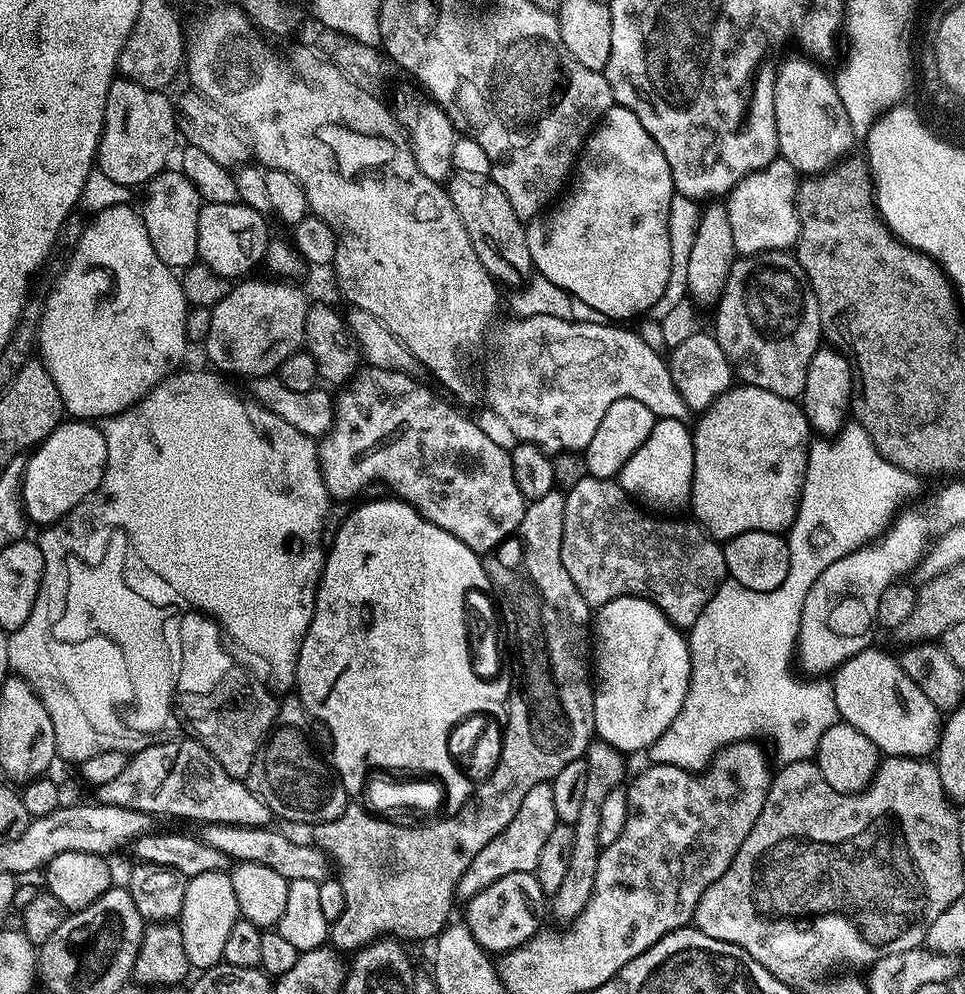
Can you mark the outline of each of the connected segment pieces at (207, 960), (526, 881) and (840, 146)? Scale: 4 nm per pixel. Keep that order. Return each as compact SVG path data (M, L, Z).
M211 871L187 879L186 894L183 896L183 908L180 911L178 927L183 936L183 946L189 965L197 971L204 971L221 963L230 932L240 919L240 910L225 871Z
M535 872L506 874L506 878L500 878L493 885L486 886L486 890L479 892L473 900L467 901L466 908L468 908L466 923L470 934L474 934L474 938L484 947L485 952L503 954L513 952L515 948L523 947L528 940L541 931L540 919L546 916L546 894L542 890Z
M800 56L782 61L776 72L770 118L776 124L776 147L782 159L790 162L797 173L815 174L849 155L854 137L842 100L838 98L835 79L829 73L827 76L817 61Z

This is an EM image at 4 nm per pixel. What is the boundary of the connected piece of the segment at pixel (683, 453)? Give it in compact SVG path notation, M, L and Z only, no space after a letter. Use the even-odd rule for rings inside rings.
M657 419L650 438L646 438L646 442L630 454L630 462L622 466L618 483L637 505L656 514L676 514L679 508L689 507L693 478L694 446L689 425L683 420Z

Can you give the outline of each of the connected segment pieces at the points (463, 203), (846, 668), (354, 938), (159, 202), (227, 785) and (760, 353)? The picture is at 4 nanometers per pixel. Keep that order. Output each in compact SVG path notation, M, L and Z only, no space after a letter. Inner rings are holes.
M456 172L447 183L446 191L454 210L458 210L458 218L462 218L462 226L466 226L466 234L470 234L471 245L482 266L497 283L513 288L523 287L530 280L534 269L524 233L525 221L514 214L510 198L502 194L491 175Z
M869 646L835 669L830 683L839 719L854 726L854 730L862 730L884 756L928 758L935 753L940 743L942 713L906 678L895 655L887 656Z
M553 490L550 494L542 494L542 498L531 501L525 507L524 517L518 529L518 537L520 536L520 560L518 557L512 556L513 541L511 539L503 540L491 554L483 557L484 569L492 583L495 599L498 601L498 612L502 617L503 627L505 629L508 627L508 632L512 635L513 642L520 647L520 664L524 667L525 678L536 683L516 684L508 688L508 719L503 725L501 758L498 760L497 768L493 770L493 773L485 781L475 785L474 795L465 802L462 810L445 815L445 820L440 820L437 824L424 824L421 828L403 828L402 825L395 824L394 821L390 820L392 818L373 814L367 807L362 806L362 808L359 808L356 802L352 802L349 803L348 808L338 818L334 818L330 822L317 824L311 829L313 836L311 836L311 839L316 847L328 853L329 857L338 867L338 879L342 890L346 894L346 910L342 910L342 914L338 914L338 918L331 921L330 924L330 944L337 953L355 953L363 948L364 945L372 943L373 940L387 936L403 938L405 941L428 939L428 941L431 941L439 936L453 919L452 904L455 905L457 903L456 887L458 886L458 880L462 878L462 874L466 874L466 866L470 866L470 862L474 862L475 856L490 842L494 842L494 838L498 838L498 834L502 834L502 830L506 830L506 826L510 826L510 822L514 822L514 818L518 814L518 806L522 806L522 798L526 798L526 794L530 794L530 790L534 790L534 786L551 782L558 774L558 770L562 770L562 766L570 766L570 762L581 759L587 753L588 745L593 743L596 727L594 726L594 698L592 697L594 691L592 681L594 672L590 667L590 605L584 601L582 594L578 594L578 586L574 586L574 582L570 579L570 574L566 574L566 566L562 566L562 558L560 557L560 551L562 550L562 522L566 518L566 502L564 498L565 493L563 491Z
M165 170L147 185L148 197L144 200L142 215L146 234L158 258L173 270L189 268L197 263L198 252L198 218L202 201L198 190L179 170Z
M164 738L159 742L149 742L142 751L129 759L122 774L112 782L98 788L101 804L113 804L119 808L129 808L135 812L146 812L149 817L181 816L184 820L196 820L200 824L241 824L251 828L267 828L274 817L266 802L249 790L244 780L235 780L195 738Z
M788 250L775 252L753 252L750 256L740 256L726 278L726 286L715 305L716 341L722 346L726 358L732 363L732 371L743 383L770 390L787 400L803 397L806 386L806 370L810 358L814 358L822 344L820 311L818 298L808 281L806 270L797 262L795 255Z

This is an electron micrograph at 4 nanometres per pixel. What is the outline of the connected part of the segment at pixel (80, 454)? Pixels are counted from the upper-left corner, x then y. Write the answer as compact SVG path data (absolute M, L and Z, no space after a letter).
M72 418L59 424L41 444L36 445L24 465L22 495L27 519L31 523L33 520L34 523L40 524L39 526L51 526L63 520L70 510L74 510L74 506L78 506L87 496L95 492L104 477L107 461L106 438L95 423Z

